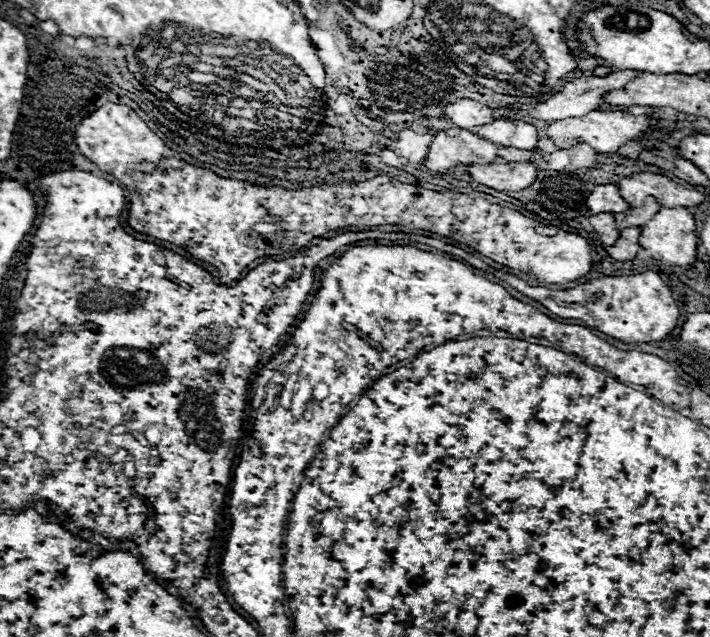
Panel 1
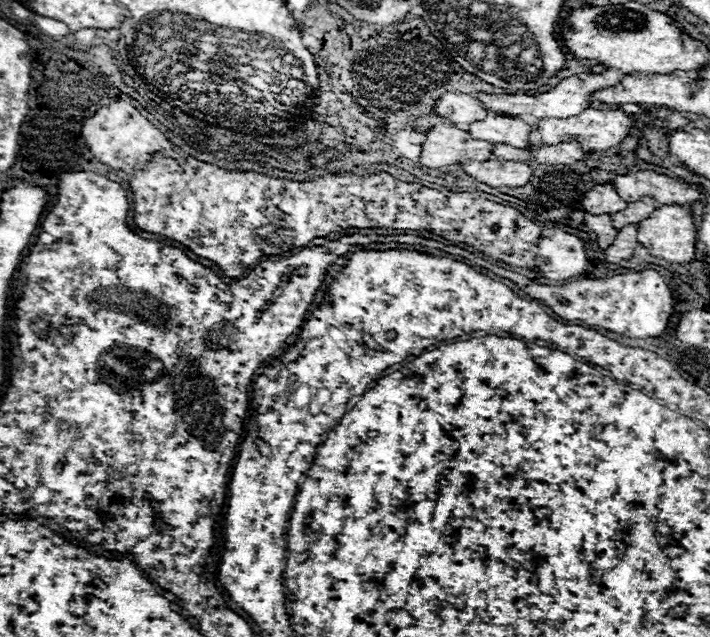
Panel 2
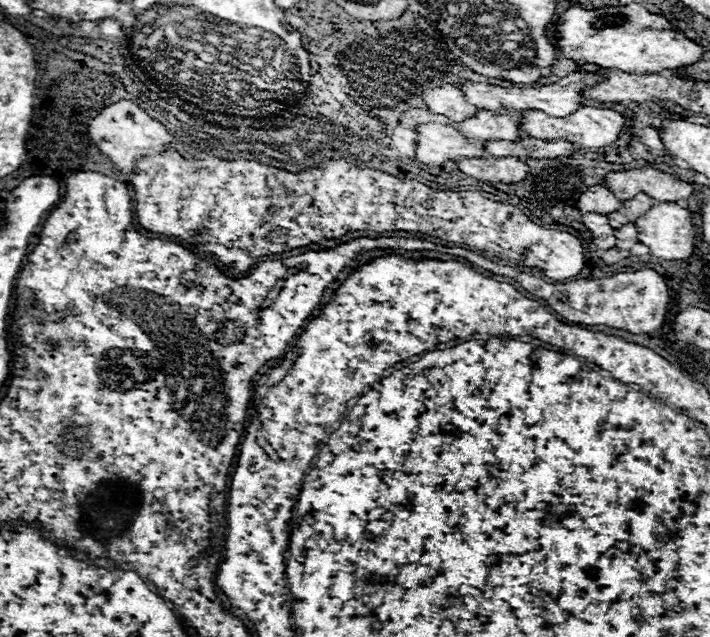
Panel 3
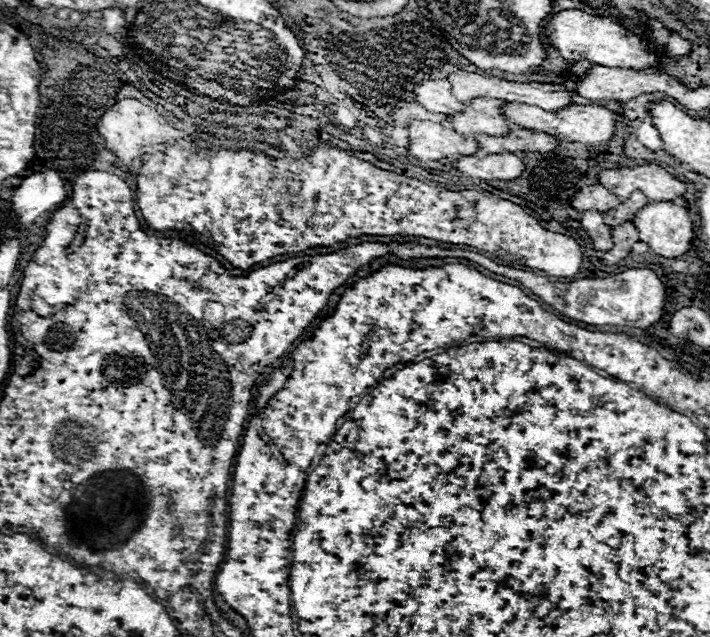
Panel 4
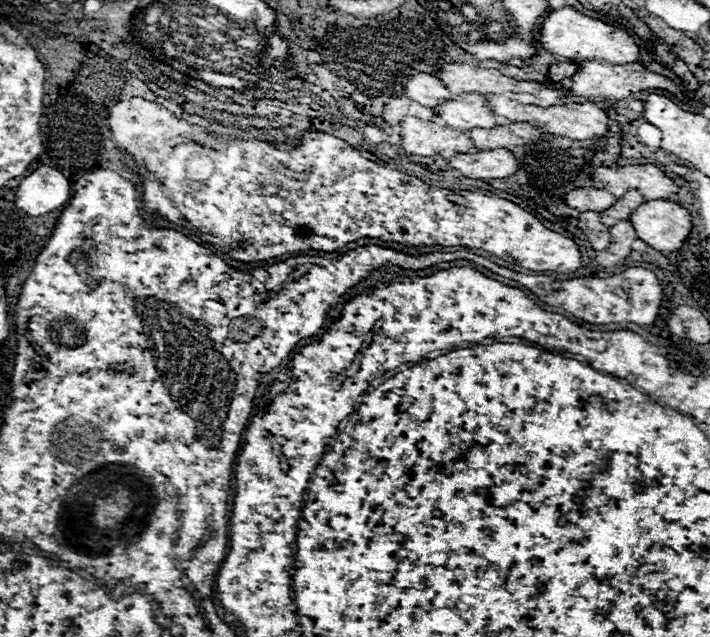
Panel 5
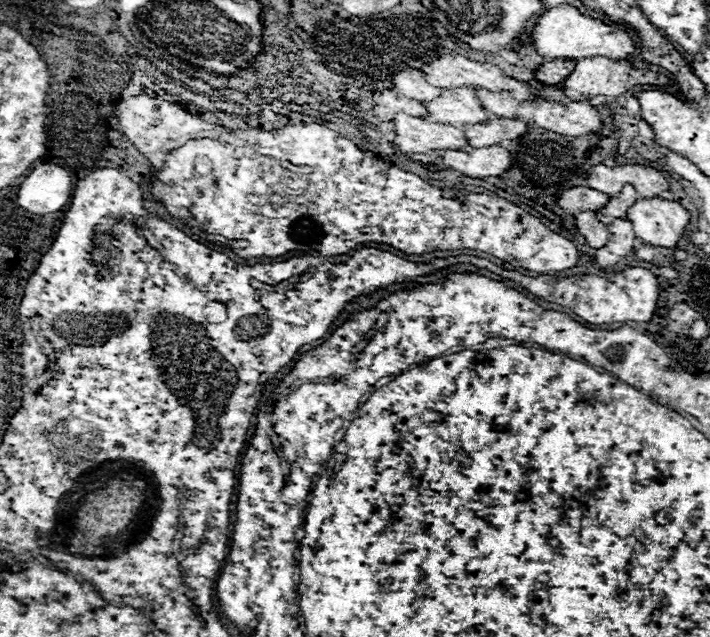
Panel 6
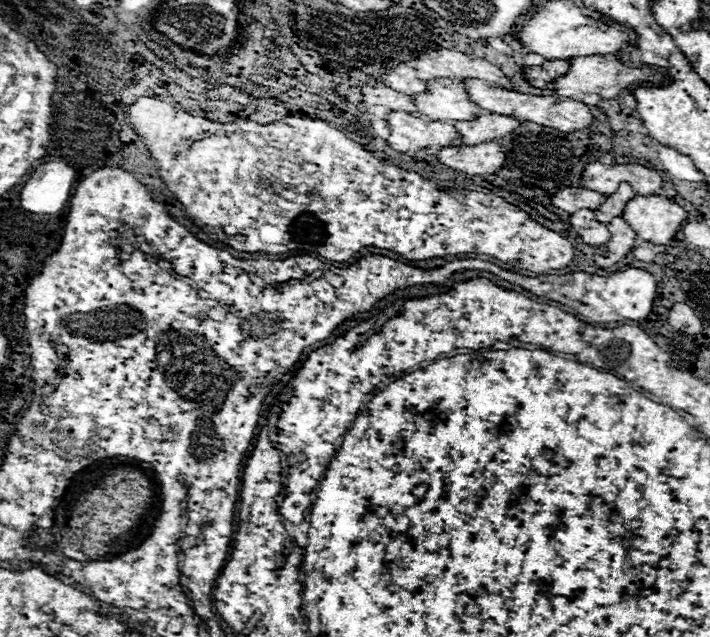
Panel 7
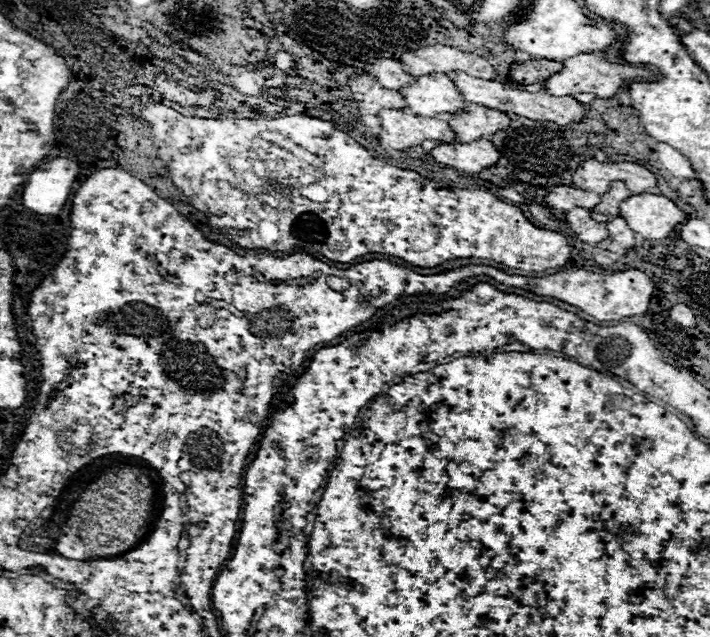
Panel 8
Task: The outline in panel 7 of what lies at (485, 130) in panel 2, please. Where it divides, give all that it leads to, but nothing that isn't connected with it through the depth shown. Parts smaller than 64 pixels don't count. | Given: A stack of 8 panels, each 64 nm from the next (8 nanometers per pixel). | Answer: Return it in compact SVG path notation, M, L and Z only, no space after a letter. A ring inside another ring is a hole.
M446 78L438 82L428 82L430 92L412 96L420 114L430 120L470 120L480 114L480 108L470 102L466 88L462 84L454 84Z

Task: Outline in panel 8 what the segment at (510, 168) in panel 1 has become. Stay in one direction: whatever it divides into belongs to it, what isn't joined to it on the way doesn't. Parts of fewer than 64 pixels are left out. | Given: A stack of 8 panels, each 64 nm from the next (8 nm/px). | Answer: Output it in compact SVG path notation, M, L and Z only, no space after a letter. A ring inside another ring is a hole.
M478 140L470 144L436 144L430 154L436 162L442 162L458 172L480 174L498 164L498 148L490 140Z

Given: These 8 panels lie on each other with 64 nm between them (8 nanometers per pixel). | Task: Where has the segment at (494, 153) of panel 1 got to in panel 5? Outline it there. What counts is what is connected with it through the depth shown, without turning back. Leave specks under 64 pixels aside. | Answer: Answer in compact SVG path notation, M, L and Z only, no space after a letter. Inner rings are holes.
M406 116L400 122L404 132L402 148L406 154L416 156L444 156L452 158L454 154L468 154L474 148L474 142L464 132L458 132L450 126L440 126L434 122L424 122L420 118Z

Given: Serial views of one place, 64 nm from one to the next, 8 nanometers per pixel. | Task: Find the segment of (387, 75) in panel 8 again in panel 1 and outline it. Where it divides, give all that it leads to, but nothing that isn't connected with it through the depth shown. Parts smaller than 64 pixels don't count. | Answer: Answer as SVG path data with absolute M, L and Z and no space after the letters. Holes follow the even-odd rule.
M458 100L454 104L448 104L444 112L446 112L446 118L452 120L452 124L466 130L474 130L476 126L484 126L494 120L492 108L476 100Z

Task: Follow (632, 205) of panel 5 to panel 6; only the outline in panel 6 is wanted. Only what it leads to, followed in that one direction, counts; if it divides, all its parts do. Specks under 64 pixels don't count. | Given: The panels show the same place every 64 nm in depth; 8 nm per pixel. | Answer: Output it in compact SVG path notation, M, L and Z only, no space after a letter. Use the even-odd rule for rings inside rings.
M626 186L618 196L610 198L610 202L608 202L602 210L598 210L596 216L598 216L600 222L612 224L616 218L626 218L628 208L630 208L636 200L640 200L640 194L638 194L632 186Z

